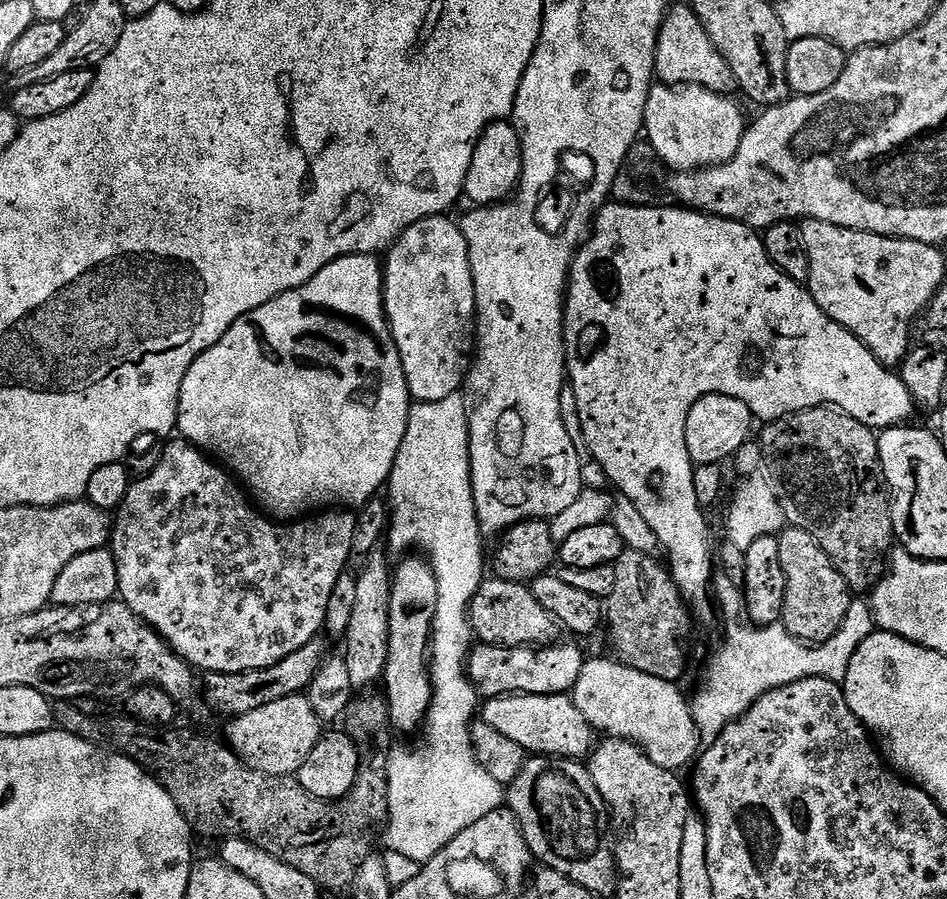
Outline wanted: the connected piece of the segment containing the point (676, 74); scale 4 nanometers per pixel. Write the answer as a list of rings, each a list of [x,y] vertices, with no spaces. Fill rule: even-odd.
[[[677,3],[664,17],[656,47],[655,79],[661,84],[693,84],[725,94],[736,88],[736,79],[726,58],[718,54],[714,42],[710,42],[710,34],[706,34],[702,22],[698,22],[698,14],[694,14],[687,3]]]

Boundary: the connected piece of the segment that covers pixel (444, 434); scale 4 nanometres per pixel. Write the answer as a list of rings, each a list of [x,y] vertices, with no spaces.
[[[460,392],[450,394],[450,398],[442,398],[439,402],[413,403],[406,422],[406,438],[402,438],[398,458],[394,458],[392,473],[386,485],[387,492],[386,504],[390,509],[390,519],[386,529],[386,544],[396,552],[404,552],[400,554],[419,550],[431,564],[438,580],[438,606],[430,641],[432,704],[428,707],[422,725],[424,744],[418,745],[416,749],[396,746],[388,753],[386,840],[388,836],[389,846],[398,855],[413,860],[416,866],[423,866],[434,859],[447,844],[454,842],[454,838],[458,838],[466,826],[474,826],[478,818],[486,818],[486,814],[505,807],[506,804],[505,785],[500,784],[498,778],[493,778],[480,765],[468,734],[478,712],[476,687],[472,685],[466,671],[468,653],[474,647],[474,633],[468,611],[474,594],[486,579],[486,540],[480,531],[480,519],[474,502],[468,411]]]

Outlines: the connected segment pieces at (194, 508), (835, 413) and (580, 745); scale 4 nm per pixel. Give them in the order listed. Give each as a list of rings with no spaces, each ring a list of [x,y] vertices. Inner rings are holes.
[[[183,438],[175,439],[169,439],[167,441],[169,444],[163,445],[160,464],[153,472],[133,479],[126,498],[114,513],[110,547],[114,554],[114,566],[118,566],[119,599],[127,608],[134,610],[138,618],[147,622],[183,660],[187,660],[193,669],[201,673],[249,672],[262,670],[266,666],[274,666],[282,662],[282,658],[294,654],[294,650],[306,646],[306,642],[321,635],[322,609],[330,603],[330,593],[334,591],[334,582],[338,582],[338,578],[349,567],[348,556],[353,555],[352,543],[356,529],[356,516],[348,513],[351,512],[348,510],[328,510],[323,514],[312,514],[307,518],[293,519],[291,522],[277,522],[267,515],[259,516],[255,512],[257,509],[250,503],[249,497],[242,491],[241,485],[215,459],[209,458],[195,444],[189,444]]]
[[[831,406],[807,408],[765,423],[761,428],[764,429],[758,437],[760,455],[763,463],[768,463],[767,475],[774,485],[775,495],[780,497],[785,521],[812,535],[814,542],[826,550],[830,562],[834,562],[838,574],[842,574],[853,593],[864,594],[875,588],[894,548],[892,501],[878,454],[877,433]]]
[[[571,695],[500,696],[497,700],[484,700],[482,718],[486,726],[494,726],[504,737],[518,742],[525,753],[541,756],[563,756],[565,760],[580,760],[591,753],[597,743],[597,733],[582,718],[582,710],[572,701]]]

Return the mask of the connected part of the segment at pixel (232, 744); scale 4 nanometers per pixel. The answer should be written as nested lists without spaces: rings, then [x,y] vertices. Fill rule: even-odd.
[[[304,694],[278,698],[278,702],[258,706],[258,710],[229,719],[227,724],[227,747],[239,756],[241,762],[266,776],[296,776],[302,770],[302,762],[310,758],[310,750],[318,746],[322,735],[320,715],[314,706],[310,706]]]

